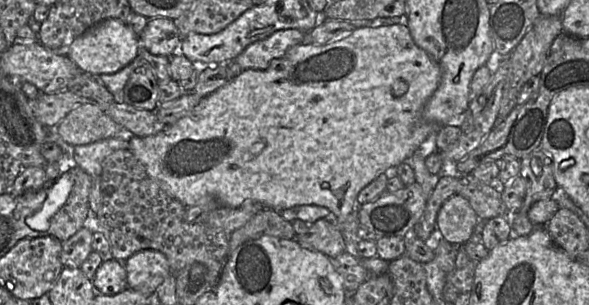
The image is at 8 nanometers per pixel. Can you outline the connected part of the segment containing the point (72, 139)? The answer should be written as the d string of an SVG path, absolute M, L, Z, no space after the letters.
M95 103L74 107L54 130L64 142L74 147L124 136L127 131Z

